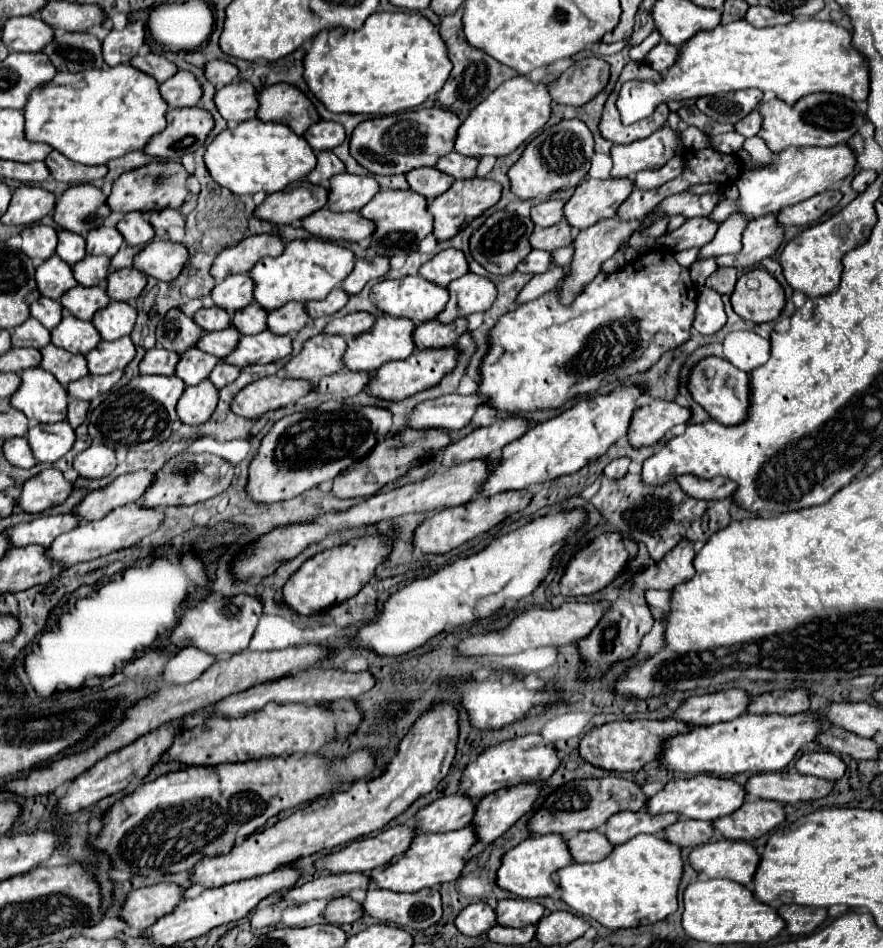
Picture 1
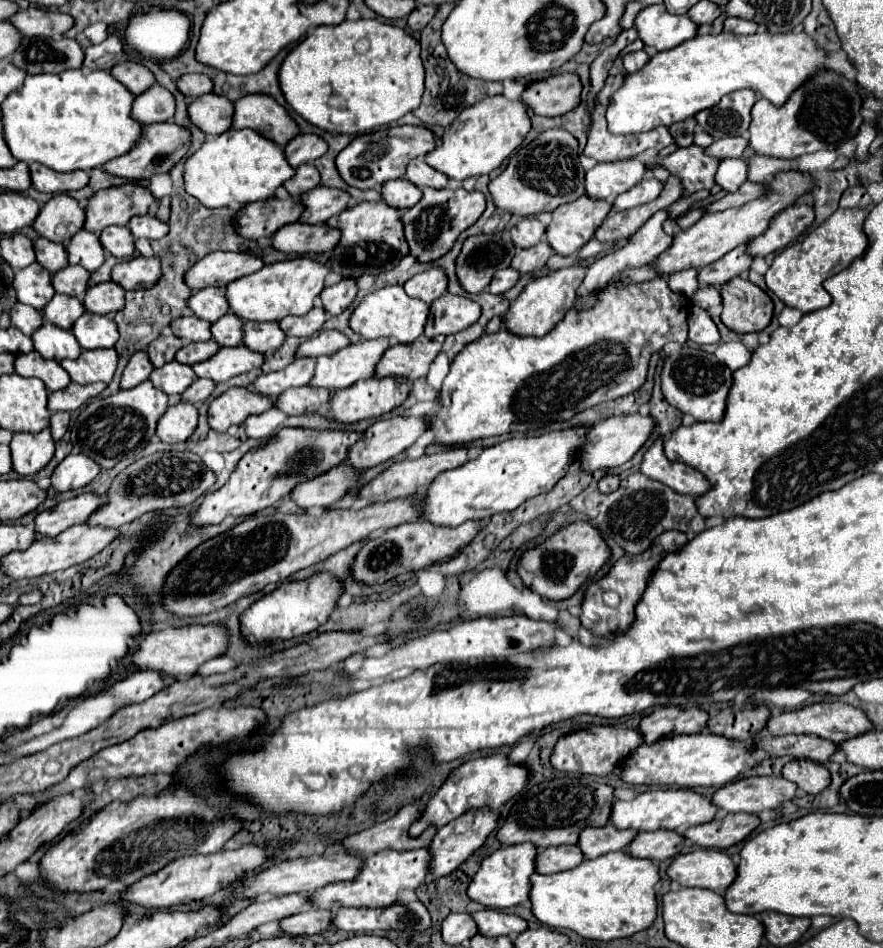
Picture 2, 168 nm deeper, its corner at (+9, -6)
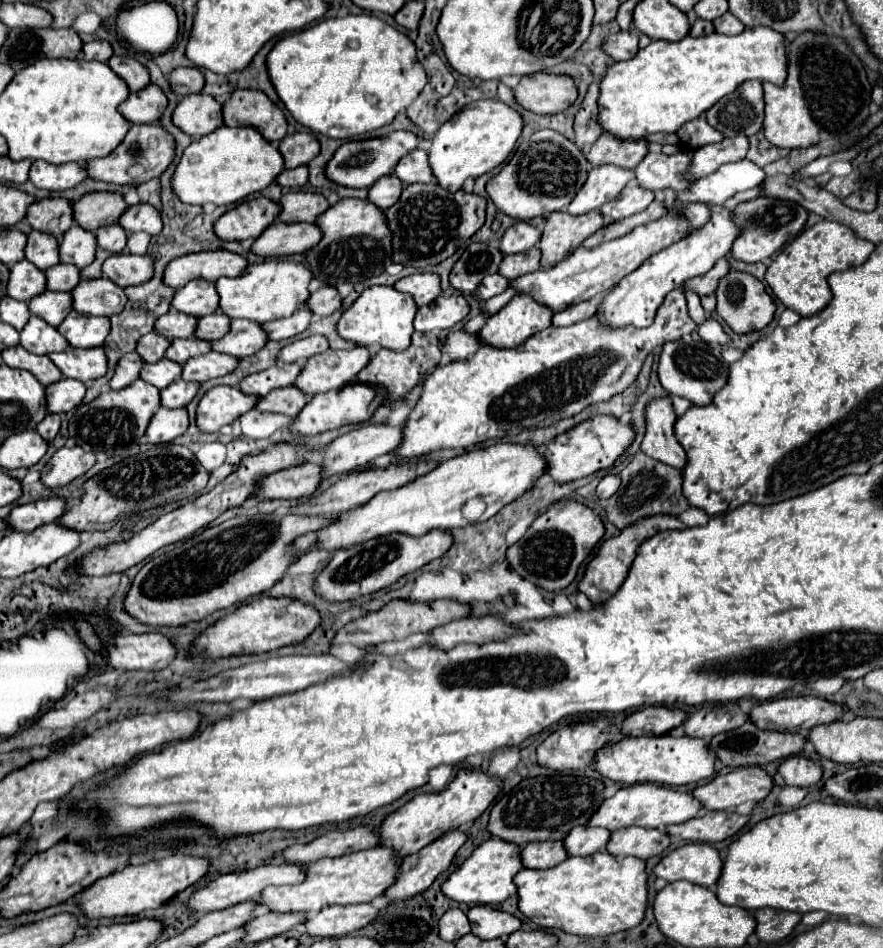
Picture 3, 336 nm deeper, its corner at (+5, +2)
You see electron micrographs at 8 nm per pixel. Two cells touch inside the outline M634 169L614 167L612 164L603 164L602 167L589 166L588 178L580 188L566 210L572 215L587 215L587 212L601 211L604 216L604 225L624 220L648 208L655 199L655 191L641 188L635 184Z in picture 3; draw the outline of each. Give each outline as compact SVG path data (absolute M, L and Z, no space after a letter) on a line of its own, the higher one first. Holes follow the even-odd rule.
M589 166L588 178L566 210L572 215L587 215L587 212L600 211L603 204L613 200L627 186L635 182L634 169Z
M631 183L617 197L603 204L600 211L604 216L604 225L624 220L648 208L655 199L655 191L641 188Z

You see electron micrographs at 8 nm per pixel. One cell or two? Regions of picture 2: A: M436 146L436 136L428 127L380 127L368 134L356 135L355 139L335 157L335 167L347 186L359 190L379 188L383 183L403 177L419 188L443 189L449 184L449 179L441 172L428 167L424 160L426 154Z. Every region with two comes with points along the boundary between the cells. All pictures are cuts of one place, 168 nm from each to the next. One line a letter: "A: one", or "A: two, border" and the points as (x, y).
A: two, border (423, 157), (418, 156), (411, 159), (403, 171), (404, 176)

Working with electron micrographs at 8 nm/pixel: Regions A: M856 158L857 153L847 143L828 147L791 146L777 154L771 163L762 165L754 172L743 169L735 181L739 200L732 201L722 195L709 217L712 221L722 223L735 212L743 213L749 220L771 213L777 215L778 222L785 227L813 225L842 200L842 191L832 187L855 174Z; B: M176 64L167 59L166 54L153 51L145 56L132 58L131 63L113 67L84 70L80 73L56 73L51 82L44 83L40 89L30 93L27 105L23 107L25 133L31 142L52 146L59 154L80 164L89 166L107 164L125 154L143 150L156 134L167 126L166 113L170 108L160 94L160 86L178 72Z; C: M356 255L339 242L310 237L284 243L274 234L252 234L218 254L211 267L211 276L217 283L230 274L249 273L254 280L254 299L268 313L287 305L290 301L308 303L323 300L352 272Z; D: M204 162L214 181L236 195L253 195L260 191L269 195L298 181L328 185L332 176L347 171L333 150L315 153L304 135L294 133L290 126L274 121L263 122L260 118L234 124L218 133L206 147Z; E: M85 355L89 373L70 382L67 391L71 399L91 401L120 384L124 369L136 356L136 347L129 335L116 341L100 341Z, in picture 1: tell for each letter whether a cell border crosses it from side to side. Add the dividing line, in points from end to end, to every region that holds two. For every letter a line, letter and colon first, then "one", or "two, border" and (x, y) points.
A: two, border (831, 188), (815, 193), (798, 203), (786, 205), (777, 214)
B: two, border (131, 62), (135, 67), (151, 75), (158, 84)
C: two, border (285, 243), (283, 250), (274, 256), (264, 256), (249, 273)
D: two, border (316, 153), (315, 165), (307, 174), (306, 181)
E: two, border (123, 371), (116, 369), (104, 374), (89, 373)

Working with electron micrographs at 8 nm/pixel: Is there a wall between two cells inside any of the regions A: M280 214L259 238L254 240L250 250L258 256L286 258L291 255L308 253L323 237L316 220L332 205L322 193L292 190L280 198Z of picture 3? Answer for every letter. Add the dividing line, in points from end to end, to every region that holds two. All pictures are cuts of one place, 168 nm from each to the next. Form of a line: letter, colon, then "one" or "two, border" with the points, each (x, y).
A: two, border (277, 219), (292, 223), (315, 223)

